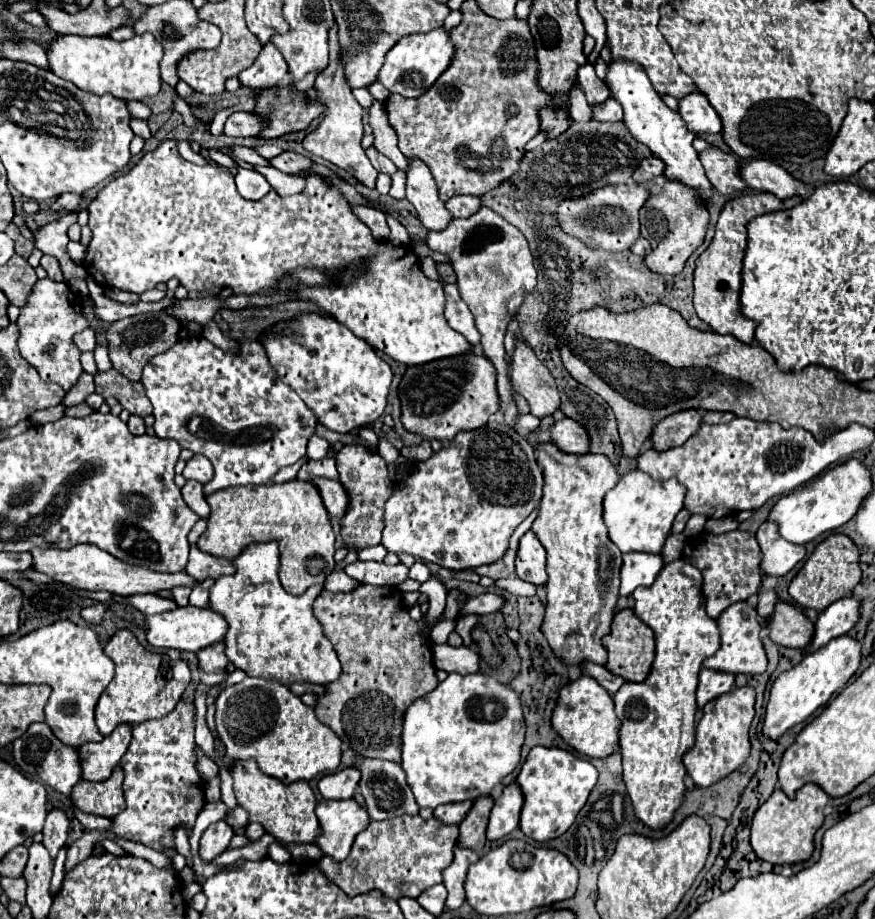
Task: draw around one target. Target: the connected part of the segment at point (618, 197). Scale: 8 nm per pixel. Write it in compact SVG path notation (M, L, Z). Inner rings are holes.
M617 184L595 188L585 196L569 196L557 204L555 220L561 230L573 238L583 240L587 246L609 252L625 252L641 238L639 210L651 196L647 184Z

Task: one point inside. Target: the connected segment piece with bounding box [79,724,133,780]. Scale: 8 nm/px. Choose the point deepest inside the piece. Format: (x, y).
(98, 760)

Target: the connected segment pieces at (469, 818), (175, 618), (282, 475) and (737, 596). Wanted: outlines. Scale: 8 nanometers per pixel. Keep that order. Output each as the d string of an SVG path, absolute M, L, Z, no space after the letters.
M481 796L481 800L473 802L473 808L465 816L465 820L459 824L459 844L465 848L473 848L477 852L485 846L485 828L489 822L489 814L493 808L491 796Z
M185 606L177 608L165 614L157 616L147 616L147 640L149 644L157 648L175 648L175 650L185 650L185 652L199 652L201 648L213 646L225 638L227 632L227 622L221 614L213 612L211 608L195 608L195 606Z
M305 458L305 460L297 460L297 464L291 464L291 466L285 466L285 468L281 468L281 470L275 474L273 482L287 482L287 480L293 480L293 478L297 476L299 468L301 468L305 462L307 462L307 458Z
M731 530L723 534L701 532L685 540L683 560L697 566L703 574L705 608L711 618L717 618L727 606L739 600L747 600L749 596L759 592L761 578L763 578L759 572L761 550L755 540L755 534L751 532L741 532L741 530Z

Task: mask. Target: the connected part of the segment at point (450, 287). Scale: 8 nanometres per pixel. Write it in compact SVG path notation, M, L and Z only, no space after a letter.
M445 284L445 318L449 322L449 326L457 332L461 332L469 344L477 346L479 344L479 332L475 328L475 320L473 314L469 312L467 304L461 300L457 284Z

